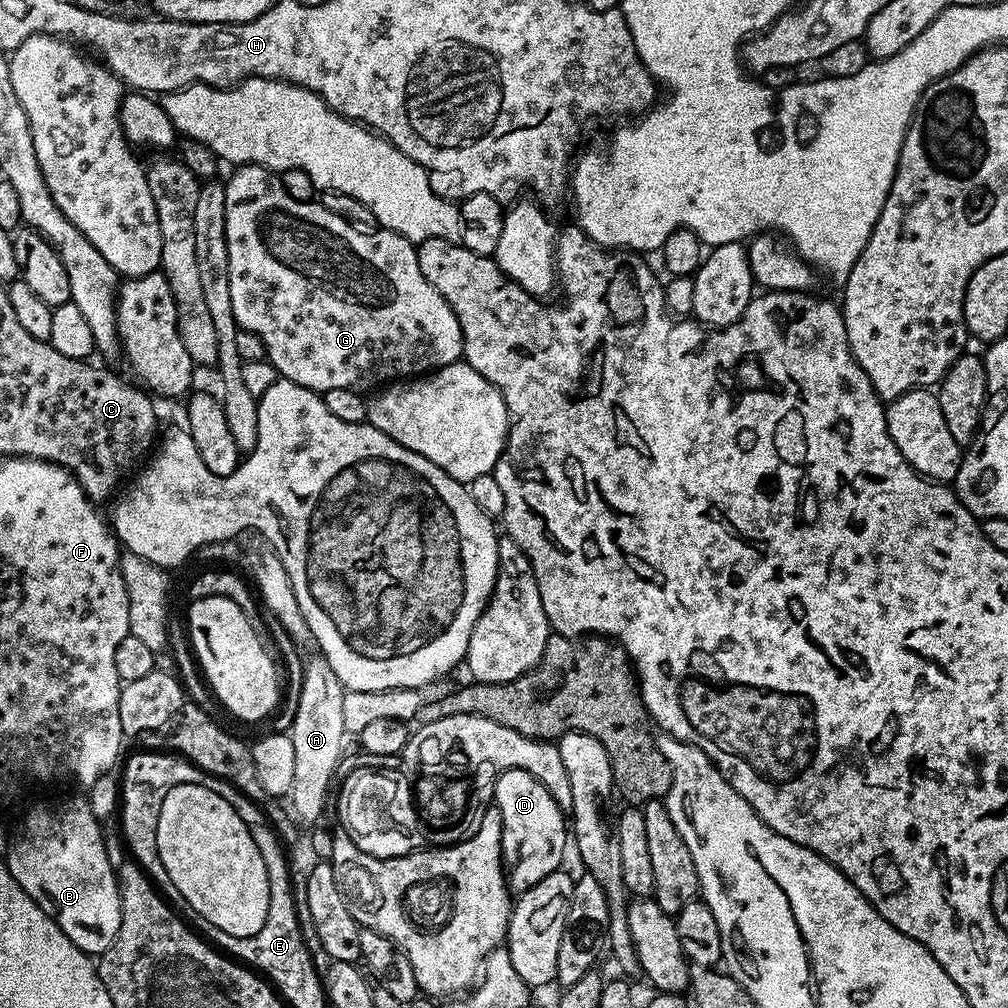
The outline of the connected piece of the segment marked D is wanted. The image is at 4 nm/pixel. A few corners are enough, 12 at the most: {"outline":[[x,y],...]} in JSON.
{"outline":[[534,774],[494,781],[508,887],[563,865],[566,813]]}

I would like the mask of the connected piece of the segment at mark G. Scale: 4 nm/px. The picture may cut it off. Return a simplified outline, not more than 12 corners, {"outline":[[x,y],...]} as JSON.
{"outline":[[227,178],[230,299],[317,394],[464,354],[417,245]]}

